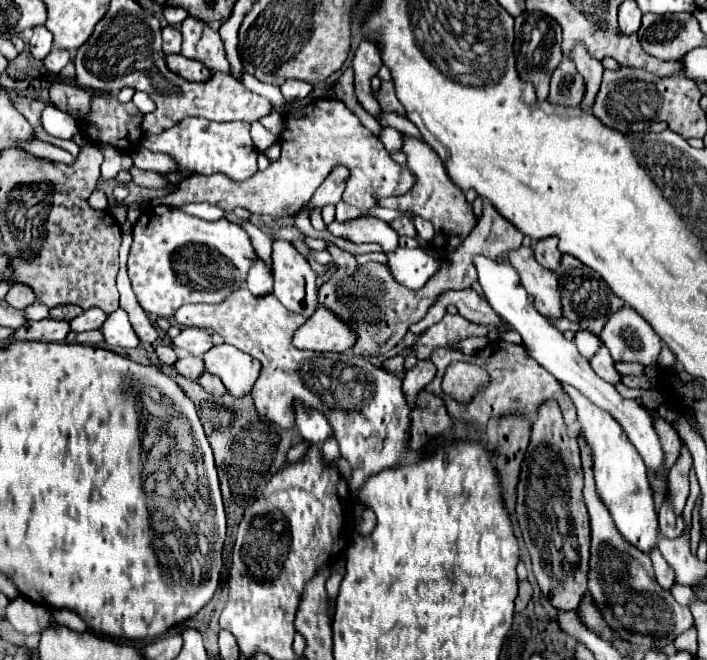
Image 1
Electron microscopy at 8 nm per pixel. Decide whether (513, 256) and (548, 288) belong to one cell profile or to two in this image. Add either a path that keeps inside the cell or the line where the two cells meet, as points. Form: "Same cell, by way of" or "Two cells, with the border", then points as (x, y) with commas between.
Same cell, by way of (540, 289)

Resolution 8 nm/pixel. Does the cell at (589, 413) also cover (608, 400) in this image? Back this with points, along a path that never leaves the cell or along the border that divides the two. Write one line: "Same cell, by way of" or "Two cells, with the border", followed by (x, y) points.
Two cells, with the border (563, 384), (575, 387), (594, 405), (597, 405), (604, 411), (608, 411), (622, 426), (628, 439), (636, 448)

